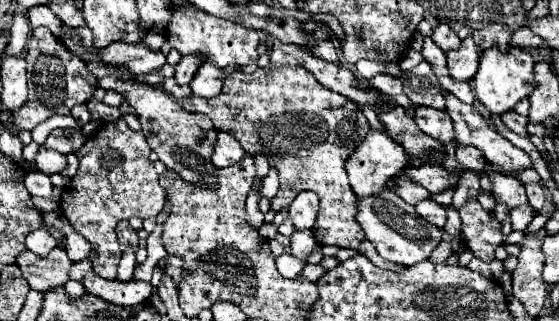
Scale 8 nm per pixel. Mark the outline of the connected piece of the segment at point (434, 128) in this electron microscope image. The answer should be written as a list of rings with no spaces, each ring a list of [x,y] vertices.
[[[416,107],[414,121],[422,133],[428,133],[430,137],[440,139],[442,145],[454,143],[454,147],[458,147],[454,133],[452,133],[452,121],[450,121],[448,113],[440,111],[440,109],[432,109],[432,107]]]

